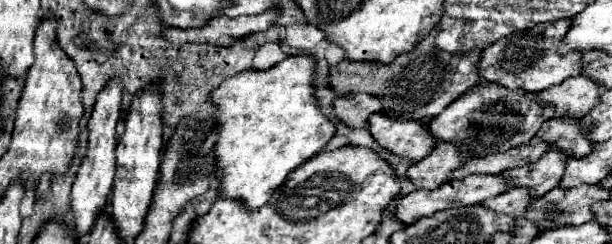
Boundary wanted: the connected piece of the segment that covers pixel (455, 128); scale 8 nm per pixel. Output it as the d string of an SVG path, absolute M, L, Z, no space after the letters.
M480 82L454 100L438 118L428 124L434 138L442 142L458 142L470 148L472 156L486 156L506 152L518 144L528 144L540 130L542 122L554 116L554 106L538 100L530 92L508 90L494 82Z

